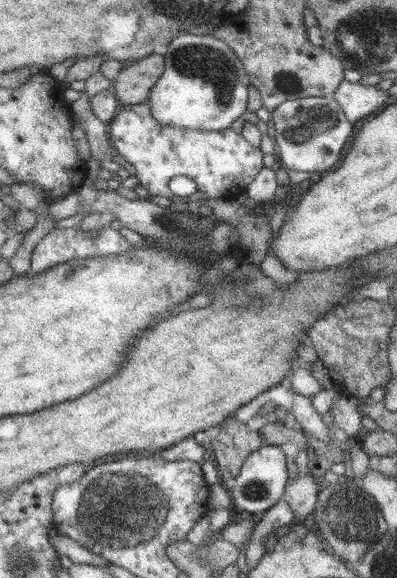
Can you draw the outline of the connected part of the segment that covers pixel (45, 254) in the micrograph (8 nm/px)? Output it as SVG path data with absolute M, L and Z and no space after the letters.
M78 228L53 229L34 246L29 273L36 275L68 261L96 256L97 249L89 231Z

